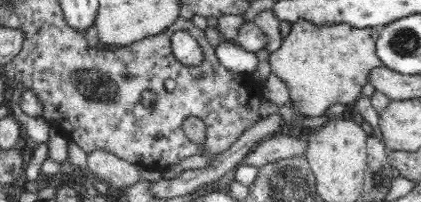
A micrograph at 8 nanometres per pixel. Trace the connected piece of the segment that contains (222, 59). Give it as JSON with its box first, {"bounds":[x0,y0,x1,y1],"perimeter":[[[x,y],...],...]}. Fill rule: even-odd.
{"bounds":[214,41,259,75],"perimeter":[[[233,41],[219,43],[214,52],[221,66],[230,72],[251,75],[259,65],[255,52],[247,51]]]}

